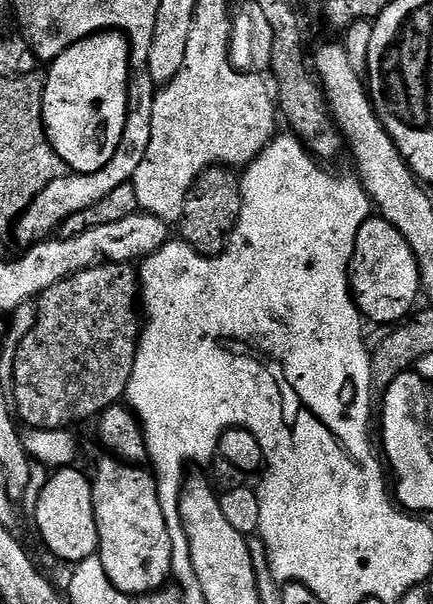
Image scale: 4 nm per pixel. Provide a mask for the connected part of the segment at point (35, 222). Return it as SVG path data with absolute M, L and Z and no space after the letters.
M126 137L126 153L122 153L122 157L126 157L126 161L109 161L100 171L95 173L74 173L59 177L56 182L58 197L50 197L52 195L50 189L40 191L40 195L36 195L36 199L18 218L16 222L17 240L19 237L24 243L23 246L26 247L47 240L53 234L50 232L53 229L54 232L61 230L64 222L72 215L76 215L76 211L84 211L84 207L92 207L92 203L104 199L104 195L116 191L116 187L133 182L134 172L147 151L146 137Z

